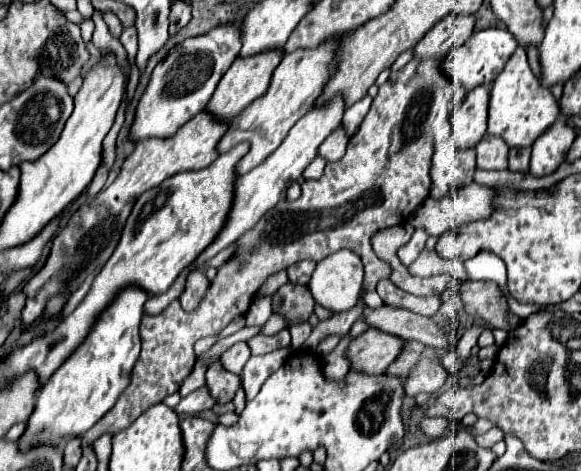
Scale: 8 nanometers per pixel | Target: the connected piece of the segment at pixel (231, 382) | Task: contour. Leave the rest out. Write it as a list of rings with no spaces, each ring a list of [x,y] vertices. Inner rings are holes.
[[[214,363],[206,371],[206,387],[208,387],[212,399],[216,399],[216,403],[228,403],[234,399],[238,387],[240,387],[240,377],[224,371],[220,367],[220,363]]]

